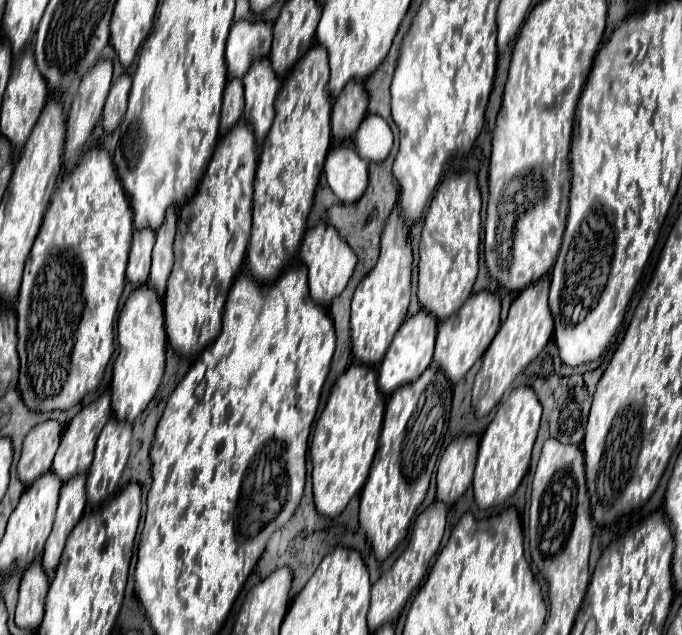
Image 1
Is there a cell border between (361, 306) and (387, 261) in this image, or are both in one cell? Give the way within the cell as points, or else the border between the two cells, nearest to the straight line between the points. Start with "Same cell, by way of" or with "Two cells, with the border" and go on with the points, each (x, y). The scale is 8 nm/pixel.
Same cell, by way of (373, 305)

